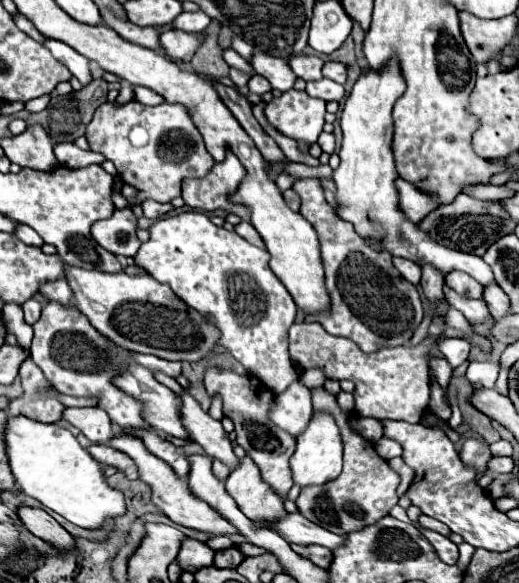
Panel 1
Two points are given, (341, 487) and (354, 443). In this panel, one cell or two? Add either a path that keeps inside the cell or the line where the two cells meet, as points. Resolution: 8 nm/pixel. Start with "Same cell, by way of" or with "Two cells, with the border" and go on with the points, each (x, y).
Same cell, by way of (348, 465)

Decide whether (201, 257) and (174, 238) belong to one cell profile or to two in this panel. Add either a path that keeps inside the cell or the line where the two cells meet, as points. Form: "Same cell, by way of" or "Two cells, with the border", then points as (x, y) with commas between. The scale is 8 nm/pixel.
Same cell, by way of (187, 248)

